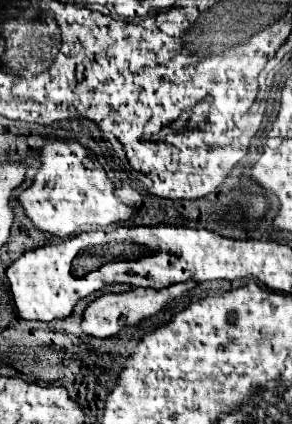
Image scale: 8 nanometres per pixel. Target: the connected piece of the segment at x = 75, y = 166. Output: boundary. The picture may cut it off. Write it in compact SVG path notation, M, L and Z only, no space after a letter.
M49 139L43 151L39 153L41 167L31 187L21 191L19 203L23 205L27 217L41 231L67 239L83 231L82 225L85 225L86 231L95 228L104 229L119 221L129 221L135 215L131 207L123 205L115 197L113 185L103 169L93 171L83 167L85 155L87 151L83 147L73 147L73 141L59 141L59 139Z

